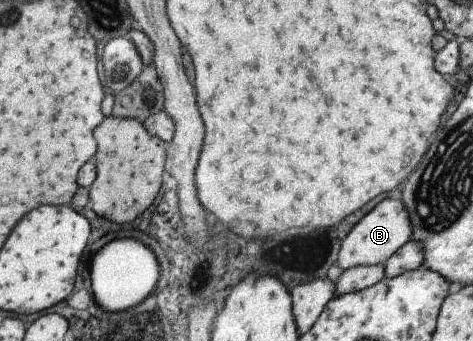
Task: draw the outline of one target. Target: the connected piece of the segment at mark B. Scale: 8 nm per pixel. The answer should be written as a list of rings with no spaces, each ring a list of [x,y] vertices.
[[[398,196],[384,199],[373,210],[369,210],[357,224],[349,230],[349,233],[340,240],[339,252],[335,264],[345,271],[355,266],[381,266],[403,244],[411,239],[411,226],[409,216]]]

